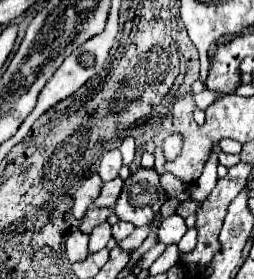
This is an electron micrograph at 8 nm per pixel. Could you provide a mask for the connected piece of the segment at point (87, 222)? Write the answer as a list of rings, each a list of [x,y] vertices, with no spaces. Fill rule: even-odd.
[[[92,207],[90,211],[86,211],[82,223],[80,223],[80,231],[82,233],[92,233],[94,227],[98,227],[100,223],[104,223],[108,217],[112,215],[112,209],[96,209]]]

